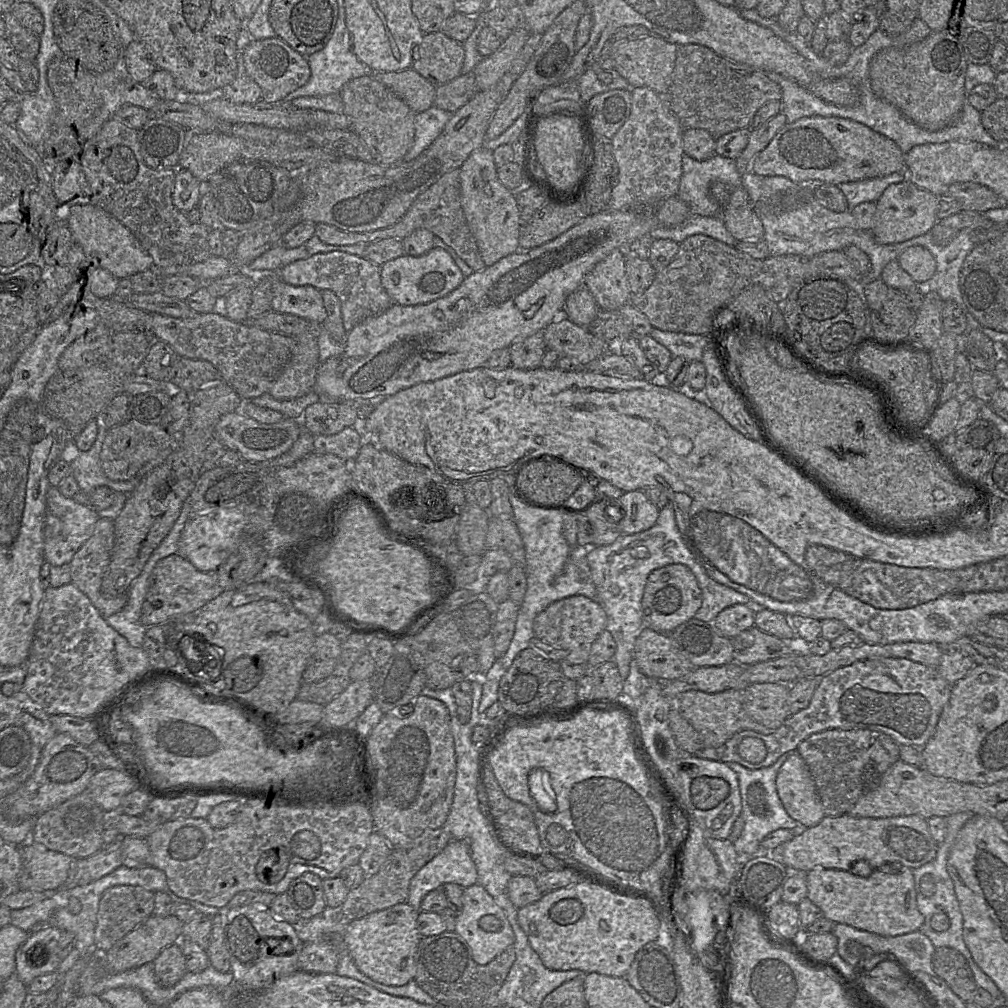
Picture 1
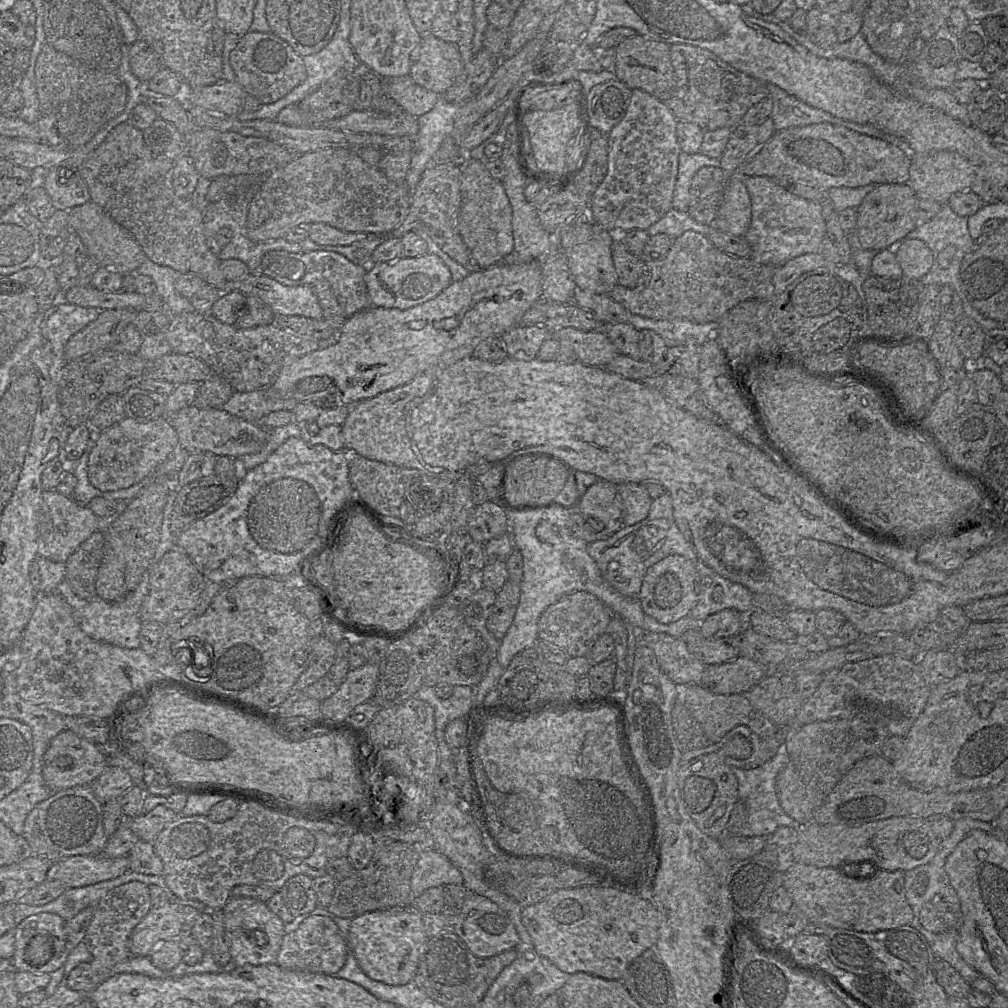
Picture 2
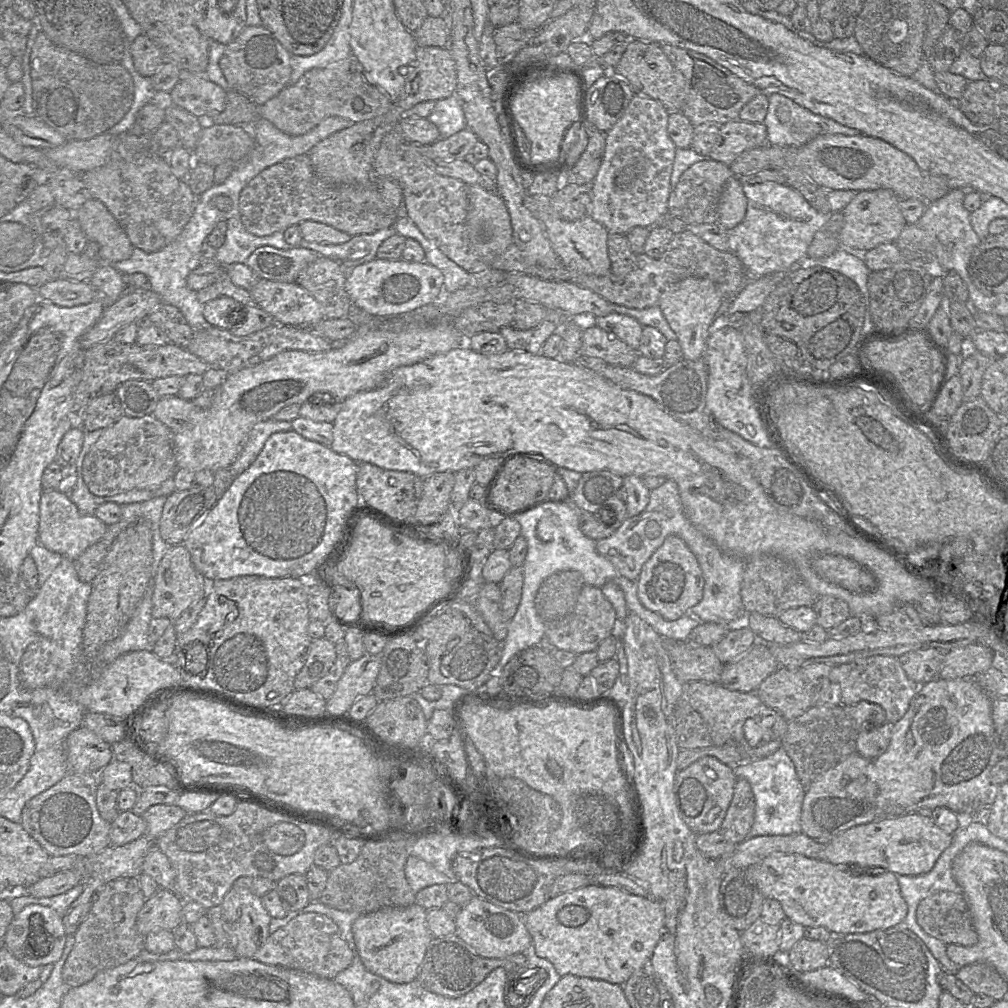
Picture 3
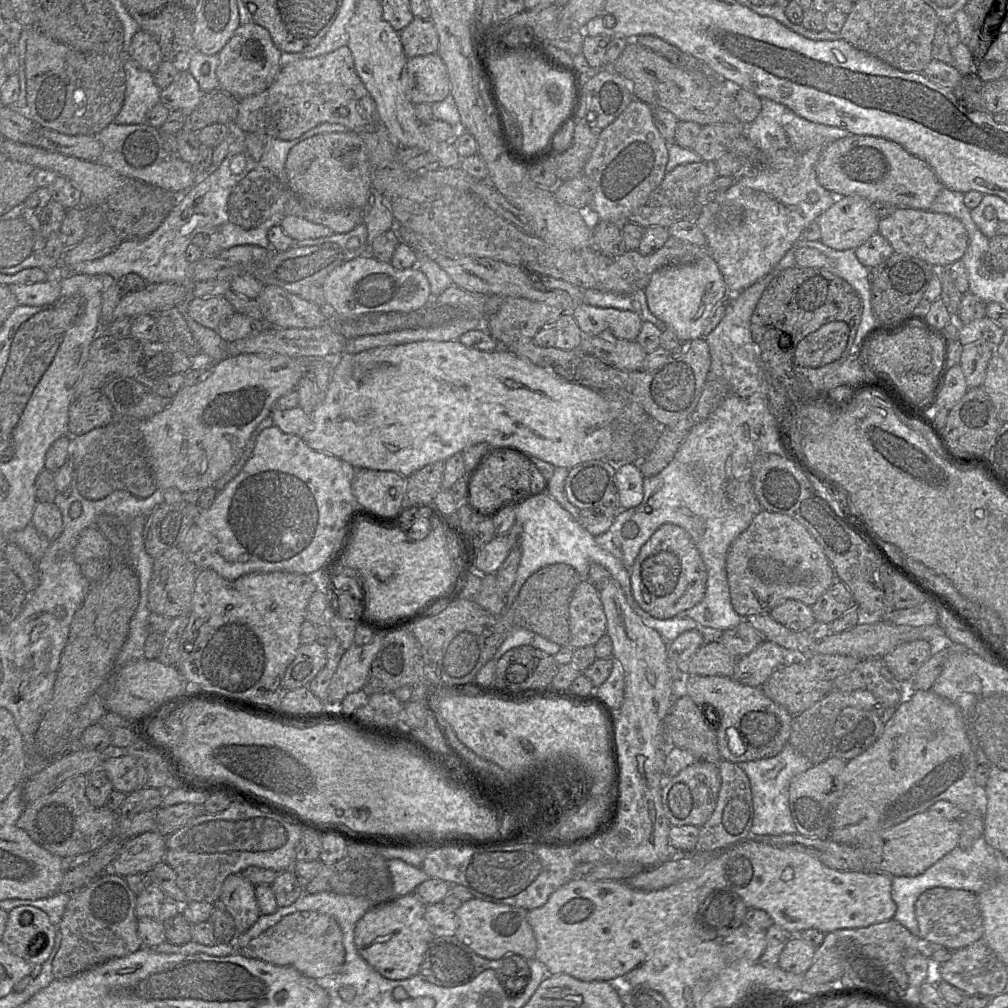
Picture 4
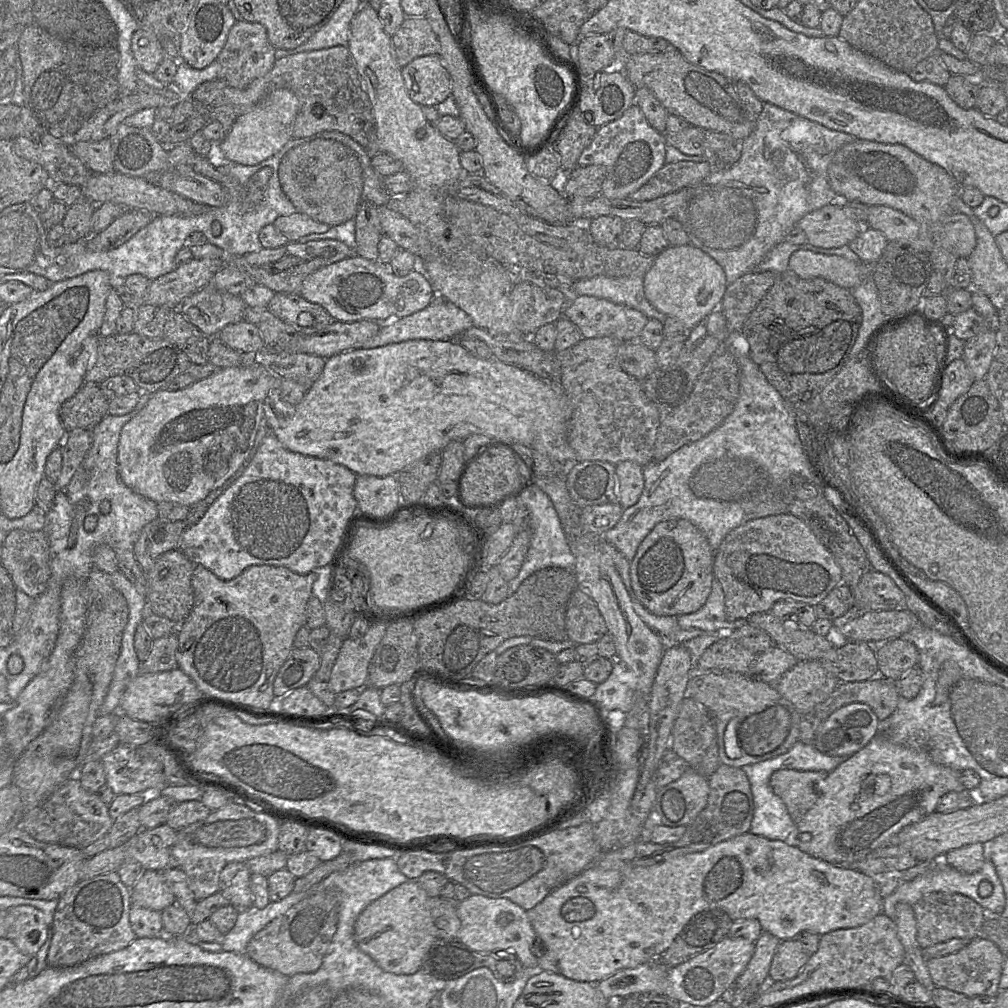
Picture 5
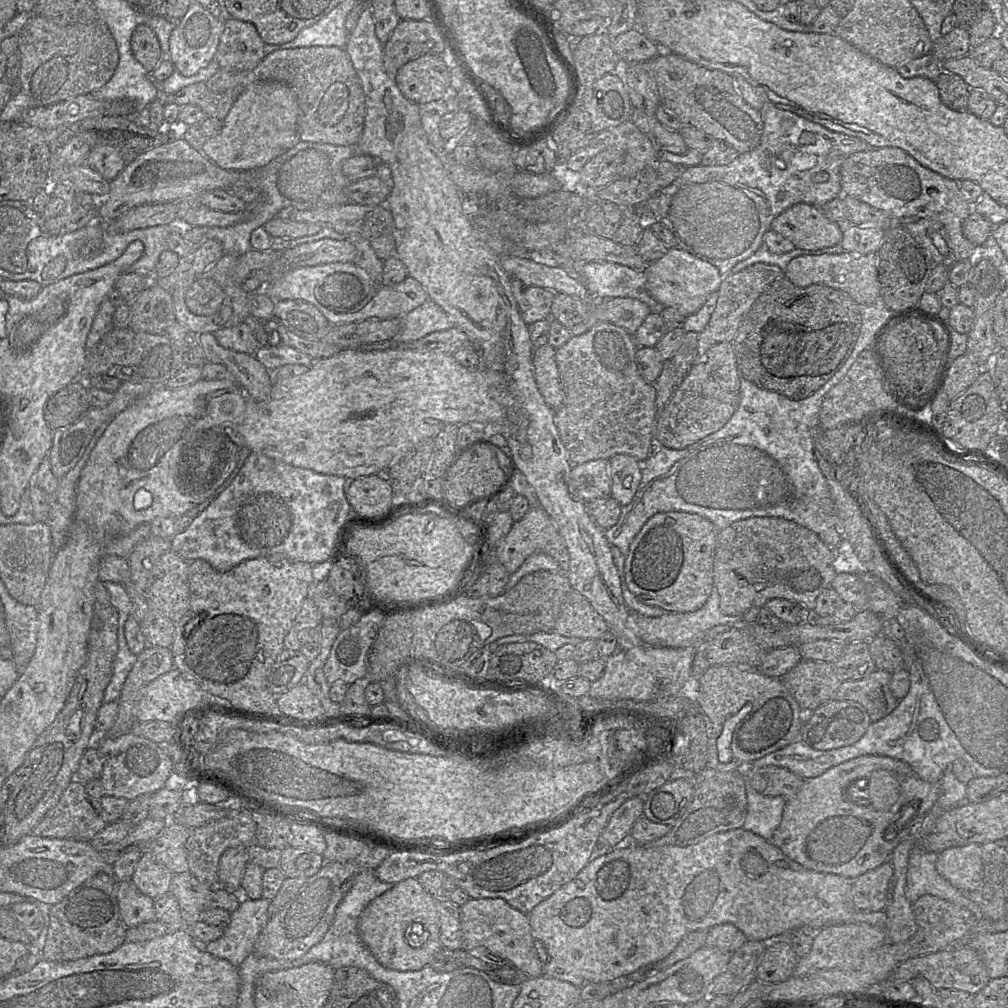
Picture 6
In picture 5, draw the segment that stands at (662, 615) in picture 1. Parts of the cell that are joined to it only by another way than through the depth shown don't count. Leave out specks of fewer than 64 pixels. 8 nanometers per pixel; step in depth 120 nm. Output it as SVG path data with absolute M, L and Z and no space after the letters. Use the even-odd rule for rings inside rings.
M661 521L642 540L630 562L631 587L641 604L655 615L696 612L711 592L714 554L706 536L690 521Z

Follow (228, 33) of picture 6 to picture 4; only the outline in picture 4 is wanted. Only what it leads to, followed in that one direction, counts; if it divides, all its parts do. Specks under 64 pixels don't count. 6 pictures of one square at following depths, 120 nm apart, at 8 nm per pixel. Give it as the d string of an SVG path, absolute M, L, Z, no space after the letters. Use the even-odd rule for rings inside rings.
M255 23L239 25L218 53L216 77L219 89L238 100L263 92L275 81L282 68L281 53L265 28Z

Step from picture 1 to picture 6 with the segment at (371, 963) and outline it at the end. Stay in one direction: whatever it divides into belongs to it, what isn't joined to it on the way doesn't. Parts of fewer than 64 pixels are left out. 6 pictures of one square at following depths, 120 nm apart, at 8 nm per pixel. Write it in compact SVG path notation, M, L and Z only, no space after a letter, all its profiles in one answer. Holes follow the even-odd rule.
M418 878L403 880L364 909L358 920L359 935L384 967L398 971L421 970L431 964L435 954L442 948L437 902L438 899L424 888Z

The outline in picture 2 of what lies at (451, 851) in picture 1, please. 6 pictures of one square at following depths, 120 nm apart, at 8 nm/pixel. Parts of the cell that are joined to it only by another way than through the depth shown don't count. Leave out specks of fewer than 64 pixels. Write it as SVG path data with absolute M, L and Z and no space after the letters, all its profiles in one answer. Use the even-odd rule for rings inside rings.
M437 850L424 851L412 873L411 891L414 899L430 887L445 884L463 884L460 870Z

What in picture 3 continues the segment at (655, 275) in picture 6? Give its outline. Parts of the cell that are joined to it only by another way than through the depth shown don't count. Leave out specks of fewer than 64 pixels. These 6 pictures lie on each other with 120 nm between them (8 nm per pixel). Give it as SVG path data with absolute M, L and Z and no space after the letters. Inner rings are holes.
M688 277L666 289L658 306L683 350L683 358L698 360L703 357L707 339L714 329L714 319L724 299L716 285L704 278Z

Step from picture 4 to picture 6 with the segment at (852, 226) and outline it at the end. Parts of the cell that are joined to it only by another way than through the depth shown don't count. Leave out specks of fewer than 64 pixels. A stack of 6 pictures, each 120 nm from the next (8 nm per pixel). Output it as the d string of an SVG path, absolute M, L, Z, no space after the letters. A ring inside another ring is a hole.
M797 203L778 215L770 230L790 240L795 248L819 250L841 243L842 224L828 219L818 206Z

